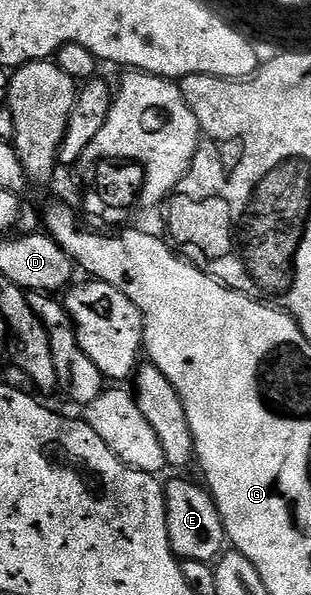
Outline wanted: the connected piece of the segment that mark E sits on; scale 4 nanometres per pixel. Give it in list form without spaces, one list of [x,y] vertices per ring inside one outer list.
[[[176,476],[172,483],[164,486],[166,524],[172,552],[180,560],[211,563],[219,559],[226,546],[226,535],[220,513],[211,494],[199,481],[187,482],[180,477],[184,476]]]

